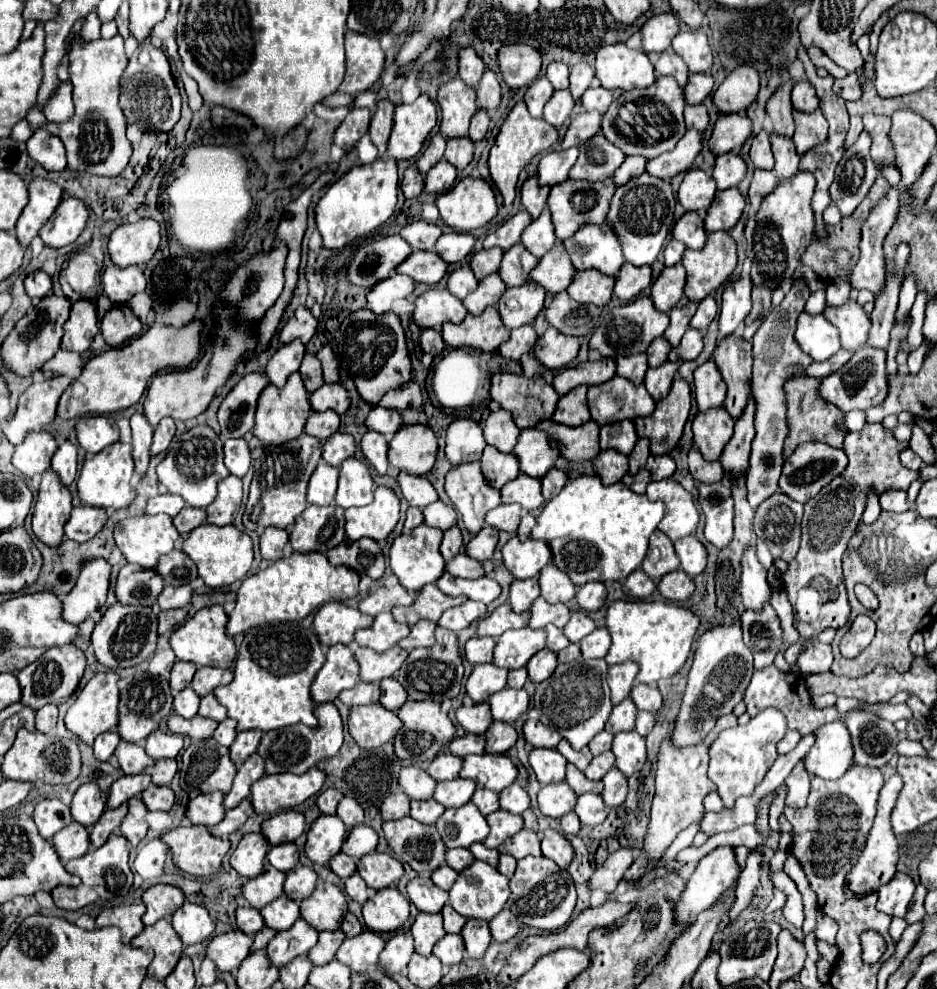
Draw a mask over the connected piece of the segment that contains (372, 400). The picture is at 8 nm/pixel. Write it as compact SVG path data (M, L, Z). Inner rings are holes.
M360 309L348 315L340 325L338 361L340 367L352 377L360 397L370 405L378 405L388 391L398 389L412 379L404 329L398 315L392 311L376 315L370 309Z

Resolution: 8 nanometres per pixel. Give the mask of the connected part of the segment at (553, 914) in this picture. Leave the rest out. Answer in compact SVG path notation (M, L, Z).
M528 855L518 861L516 873L510 879L510 899L508 899L508 909L518 917L518 921L544 931L556 931L568 923L574 905L576 905L574 881L552 859Z

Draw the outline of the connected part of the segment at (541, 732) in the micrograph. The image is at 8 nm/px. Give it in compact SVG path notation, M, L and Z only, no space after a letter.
M526 719L524 727L522 727L522 735L524 735L524 741L526 741L526 749L556 747L558 741L562 739L556 731L548 729L540 721L532 721L532 719Z

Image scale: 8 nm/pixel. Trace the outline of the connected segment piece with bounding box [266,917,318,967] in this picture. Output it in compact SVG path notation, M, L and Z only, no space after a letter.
M300 917L292 925L292 929L278 931L276 937L268 943L268 947L266 947L268 949L268 959L276 967L284 967L294 957L306 955L308 949L312 949L312 945L316 945L316 941L318 941L318 931Z

